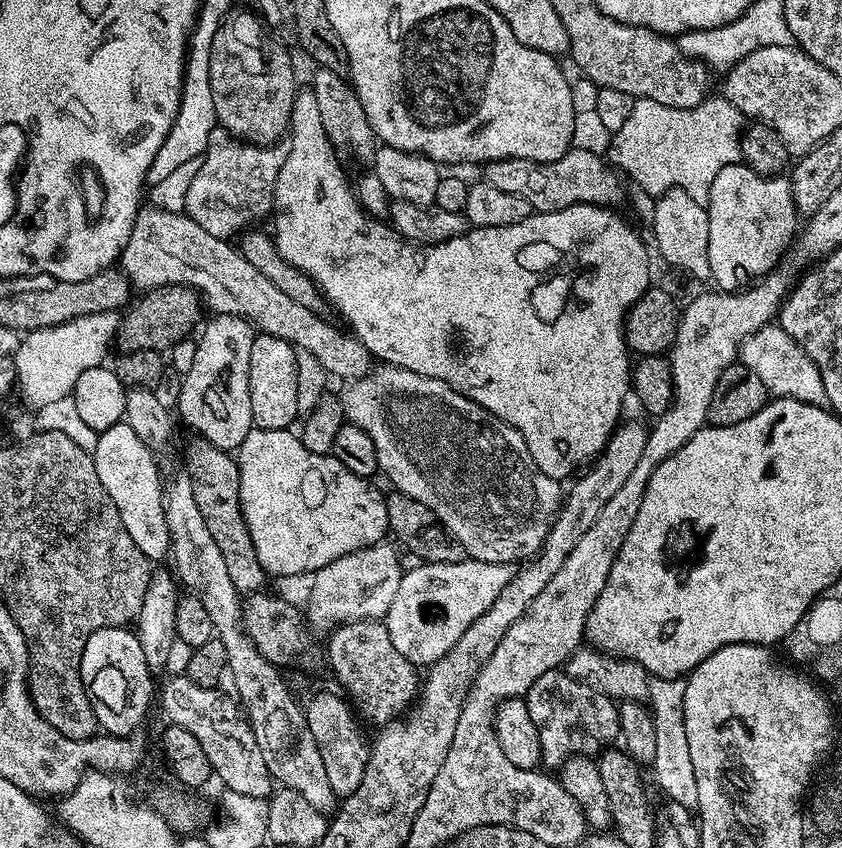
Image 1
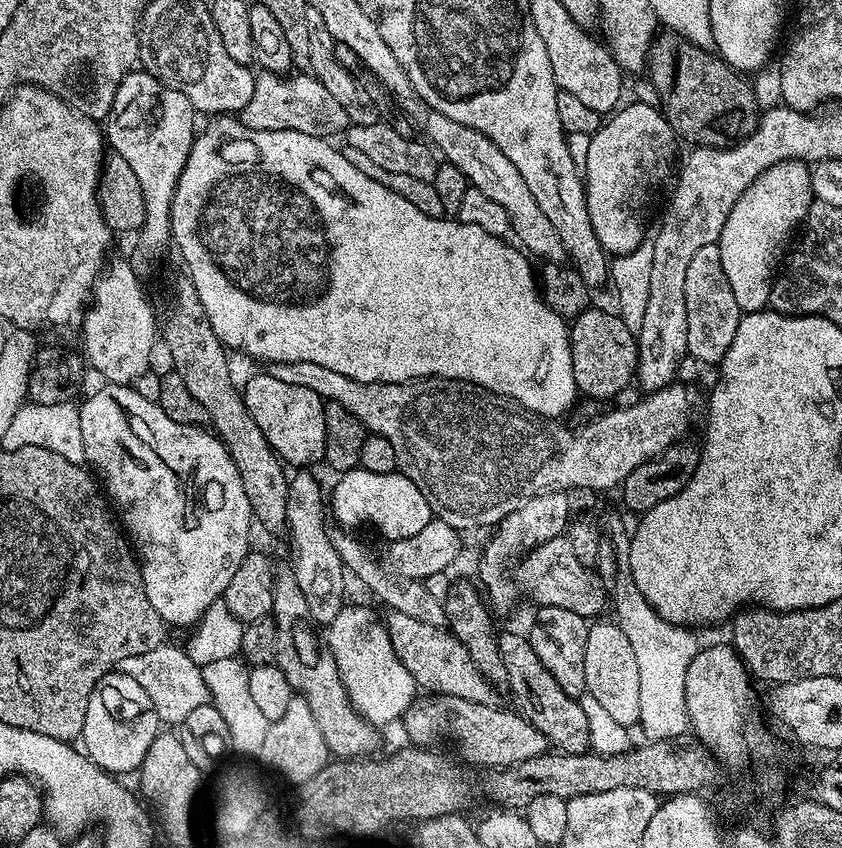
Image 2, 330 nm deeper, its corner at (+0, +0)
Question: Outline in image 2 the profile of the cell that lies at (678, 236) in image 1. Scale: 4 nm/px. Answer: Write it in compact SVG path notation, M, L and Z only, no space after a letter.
M719 243L702 246L696 251L690 266L686 266L686 342L688 343L688 356L699 360L701 365L719 365L723 360L730 342L734 342L734 334L738 334L741 318L740 307L734 298L734 290L730 290L730 282L726 282L726 270L722 270L722 254Z

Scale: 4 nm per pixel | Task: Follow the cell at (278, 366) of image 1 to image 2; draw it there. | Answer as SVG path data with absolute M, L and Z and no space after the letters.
M261 374L250 377L242 384L242 395L246 402L246 410L250 410L250 418L258 422L258 430L266 434L266 442L270 442L270 446L285 465L312 466L308 464L319 465L323 461L326 438L325 401L321 400L318 394L314 394L314 390L306 390L306 386L294 386L294 382L282 382L273 376Z

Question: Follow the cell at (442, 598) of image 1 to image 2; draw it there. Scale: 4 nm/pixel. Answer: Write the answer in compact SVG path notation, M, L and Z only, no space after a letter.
M349 603L326 625L326 632L326 647L338 662L340 677L354 707L377 726L399 721L412 705L418 688L390 642L387 623L376 617L374 609Z

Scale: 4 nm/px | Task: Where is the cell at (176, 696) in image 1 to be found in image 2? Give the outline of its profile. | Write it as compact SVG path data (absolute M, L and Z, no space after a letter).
M171 642L160 644L154 650L146 650L146 654L134 654L134 658L122 658L118 668L134 678L142 690L146 690L150 702L154 702L158 718L165 725L179 726L190 710L198 710L198 706L209 703L202 668L190 660L183 647L175 648Z

